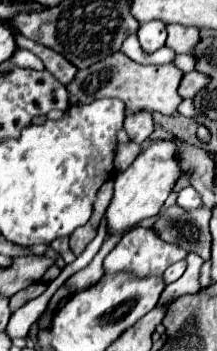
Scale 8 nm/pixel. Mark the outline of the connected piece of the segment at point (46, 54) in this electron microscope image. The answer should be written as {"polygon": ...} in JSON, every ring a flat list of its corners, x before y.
{"polygon":[[18,33,18,37,16,37,16,43,18,43,20,49,28,49,28,51,32,51,34,55,38,55,38,57,44,61,46,69,48,69,58,81,62,81,64,86,68,85,70,79,74,79,76,67,74,67,70,61,66,61,60,53,56,53,56,51,44,47,44,45,36,43,36,41,30,41,30,39,22,37,20,33]]}

